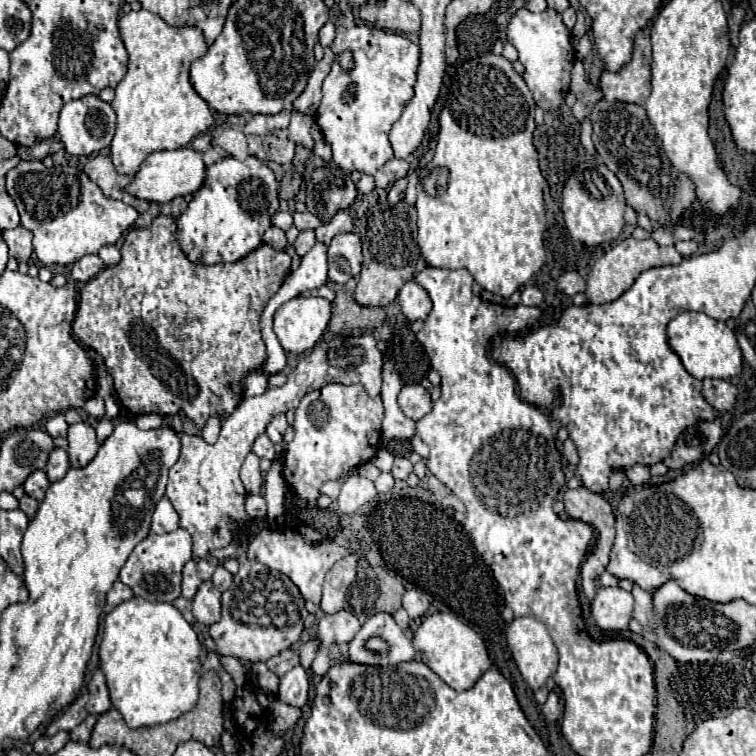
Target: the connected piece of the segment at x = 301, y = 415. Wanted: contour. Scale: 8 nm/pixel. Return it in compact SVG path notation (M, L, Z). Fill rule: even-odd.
M329 383L307 393L295 409L293 439L285 445L283 477L299 497L315 501L325 481L367 463L379 445L383 405L379 397L369 397L361 385Z

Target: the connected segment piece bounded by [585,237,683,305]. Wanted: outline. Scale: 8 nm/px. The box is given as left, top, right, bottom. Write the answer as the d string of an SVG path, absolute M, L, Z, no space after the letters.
M633 237L623 239L621 243L611 247L603 257L599 257L595 261L595 265L587 277L585 295L587 295L589 303L595 303L595 305L615 301L633 285L633 281L643 271L653 269L653 267L661 267L661 265L679 265L681 261L683 261L683 257L675 247L661 247L653 239L643 239L643 241L637 241Z

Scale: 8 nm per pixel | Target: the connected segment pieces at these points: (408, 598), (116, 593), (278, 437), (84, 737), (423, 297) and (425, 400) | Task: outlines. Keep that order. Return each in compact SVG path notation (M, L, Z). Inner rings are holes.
M407 589L403 593L403 607L405 607L405 611L409 613L411 619L417 619L417 617L425 615L425 611L429 609L429 601L427 601L425 591L421 591L421 589Z
M115 581L115 585L107 593L107 605L109 607L117 607L119 603L123 603L123 601L127 601L131 597L133 597L133 591L127 585L123 585L121 581Z
M285 413L275 415L275 417L271 419L271 423L267 425L267 429L265 429L267 437L269 437L273 443L283 443L285 431L287 431L287 419L285 419Z
M91 715L91 717L87 717L81 725L77 725L77 727L71 731L71 741L87 743L87 741L89 741L89 735L91 735L91 731L93 731L93 727L95 727L95 721L97 721L97 717Z
M407 281L403 285L403 289L399 291L399 305L403 315L409 321L417 321L417 319L425 319L431 311L431 299L427 295L427 291L415 283L415 281Z
M405 385L399 393L399 407L407 417L419 421L433 409L433 401L429 397L429 391L421 385Z

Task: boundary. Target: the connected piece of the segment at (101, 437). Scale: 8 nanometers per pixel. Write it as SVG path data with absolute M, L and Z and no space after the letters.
M107 417L99 419L99 423L97 423L97 441L103 443L111 435L111 429L113 429L113 421L111 419L107 419Z

